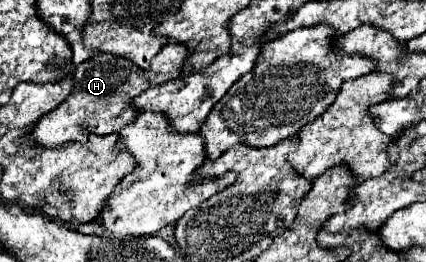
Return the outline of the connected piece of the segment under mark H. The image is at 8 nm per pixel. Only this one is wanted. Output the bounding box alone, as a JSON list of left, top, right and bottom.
[25,43,187,147]

